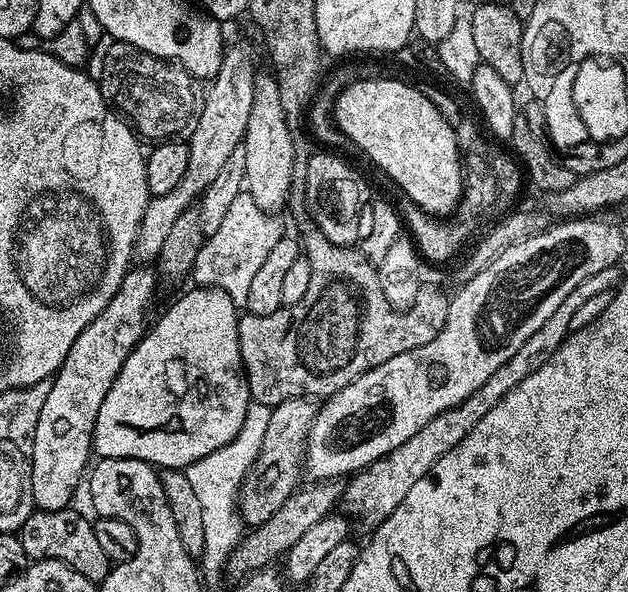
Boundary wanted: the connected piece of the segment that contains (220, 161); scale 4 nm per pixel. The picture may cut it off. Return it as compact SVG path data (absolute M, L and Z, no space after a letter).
M234 45L225 50L222 54L220 71L218 76L209 82L210 90L205 90L202 110L198 112L198 120L195 121L192 130L192 136L188 144L190 154L188 155L188 171L184 171L184 179L168 191L168 195L163 197L151 197L146 204L146 210L142 216L142 222L138 228L138 243L136 253L139 258L143 257L143 262L150 263L158 256L158 252L164 244L164 239L168 236L168 231L175 225L176 219L184 215L184 211L191 208L202 196L202 193L212 183L212 179L219 174L220 167L227 162L228 155L246 140L246 128L248 127L248 115L252 111L252 95L254 94L254 78L256 68L254 69L254 53L246 45Z

